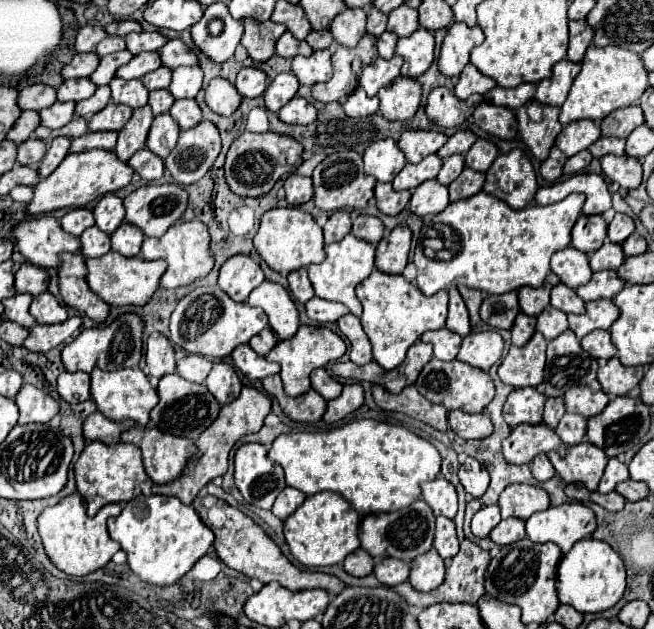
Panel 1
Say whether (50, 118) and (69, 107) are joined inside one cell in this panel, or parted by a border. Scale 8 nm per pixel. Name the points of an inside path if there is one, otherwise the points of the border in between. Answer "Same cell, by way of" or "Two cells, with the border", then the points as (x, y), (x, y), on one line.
Same cell, by way of (62, 119)

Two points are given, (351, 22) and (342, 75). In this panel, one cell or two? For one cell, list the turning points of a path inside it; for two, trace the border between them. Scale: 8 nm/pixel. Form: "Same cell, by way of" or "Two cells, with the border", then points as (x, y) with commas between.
Two cells, with the border (335, 47), (345, 46), (353, 48), (354, 46), (357, 46), (357, 43), (361, 40), (361, 37), (363, 37), (363, 35), (365, 35), (366, 32)

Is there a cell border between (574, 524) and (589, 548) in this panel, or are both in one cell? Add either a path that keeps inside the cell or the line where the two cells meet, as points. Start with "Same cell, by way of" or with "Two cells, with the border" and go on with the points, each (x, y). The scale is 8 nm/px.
Two cells, with the border (564, 554), (568, 553), (573, 548), (573, 545), (581, 541), (581, 539), (592, 536)

